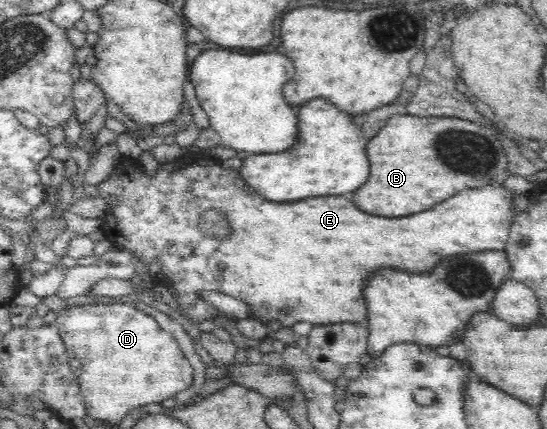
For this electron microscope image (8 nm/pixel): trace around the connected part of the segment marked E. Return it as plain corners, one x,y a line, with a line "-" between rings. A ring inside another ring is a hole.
192,155
190,157
178,157
178,159
172,162
162,163
158,167
157,177
148,178
142,167
137,163
136,160
128,157
120,158
120,162
114,167
114,172
111,173
102,181
102,183
96,185
98,188
99,195
108,202
113,200
114,207
109,208
108,211
103,215
102,232
105,234
105,238
110,241
113,247
118,247
133,253
139,257
139,261
142,261
144,265
157,265
159,273
161,273
160,280
161,285
166,285
169,289
174,291
176,295
176,305
182,313
183,319
192,321
192,323
204,323
208,319
214,319
220,315
220,309
211,305
207,299
203,297
203,292
218,292
224,293
234,299
238,299
244,303
247,314
259,321
260,323
270,323
270,321
278,321
281,327
291,327
298,321
306,321
306,323
312,323
312,325
328,325
334,323
356,323
368,328
368,311
366,297
364,297
364,289
366,289
366,283
368,279
372,277
372,273
376,273
378,269
384,269
384,267
396,267
402,271
408,271
408,273
428,273
432,271
440,261
448,259
448,257
458,257
458,255
470,255
470,253
486,253
486,251
505,251
506,243
509,239
510,225
514,222
516,217
516,207
514,207
514,191
506,189
504,185
484,185
482,187
474,189
466,189
462,193
456,193
454,197
434,205
434,209
428,209
426,213
416,213
414,217
396,217
396,219
388,219
388,217
374,217
374,215
368,215
368,213
362,213
350,199
346,197
318,197
310,198
308,200
298,200
298,205
278,205
272,204
264,198
258,196
254,191
250,190
246,183
242,180
238,170
231,170
222,167
222,161
210,163
208,159
206,161
196,161
-
208,210
220,210
226,212
229,218
229,225
231,225
230,237
225,241
210,240
204,238
200,231
197,230
197,219
201,213

